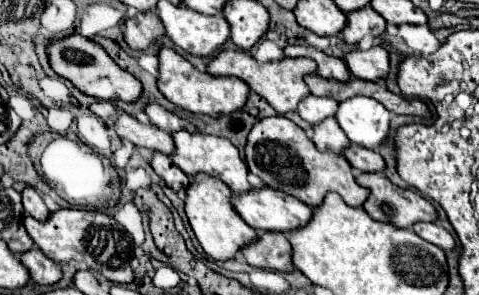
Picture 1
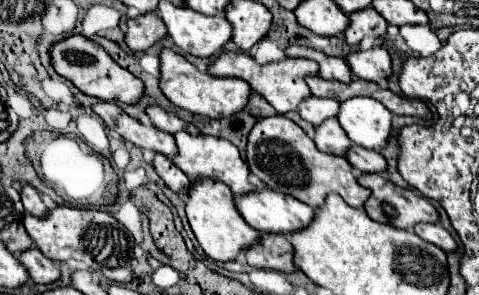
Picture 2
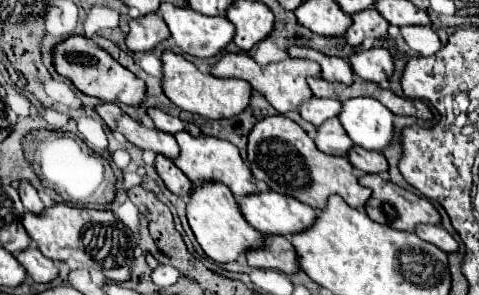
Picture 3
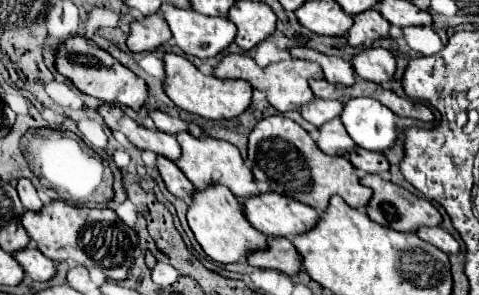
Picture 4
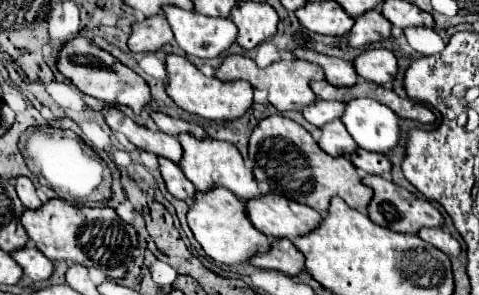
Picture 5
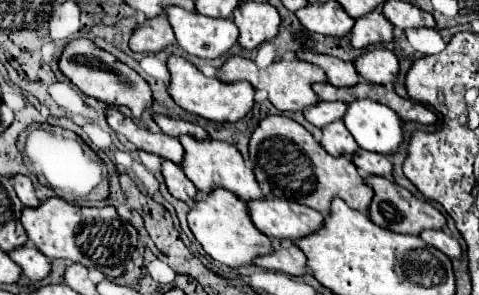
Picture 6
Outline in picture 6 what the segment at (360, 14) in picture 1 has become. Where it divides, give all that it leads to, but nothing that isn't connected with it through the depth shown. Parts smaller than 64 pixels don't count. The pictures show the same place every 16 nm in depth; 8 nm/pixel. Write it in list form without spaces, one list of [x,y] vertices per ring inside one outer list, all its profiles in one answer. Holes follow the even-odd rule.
[[[368,12],[366,16],[356,18],[354,28],[350,30],[350,44],[354,48],[366,48],[378,42],[390,42],[392,36],[392,24],[380,14],[380,12]]]

